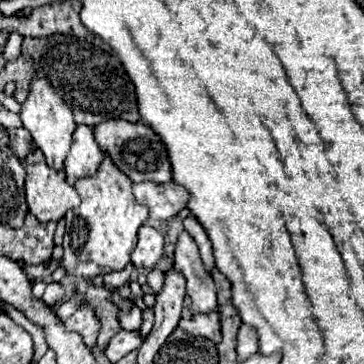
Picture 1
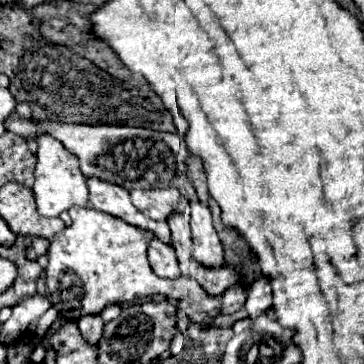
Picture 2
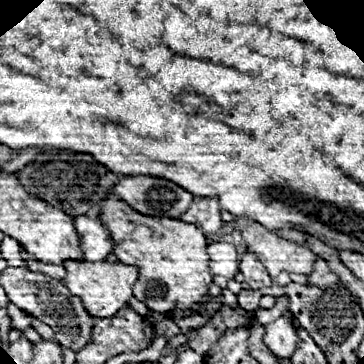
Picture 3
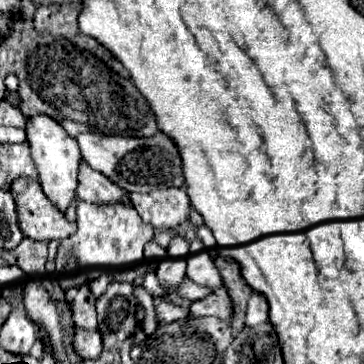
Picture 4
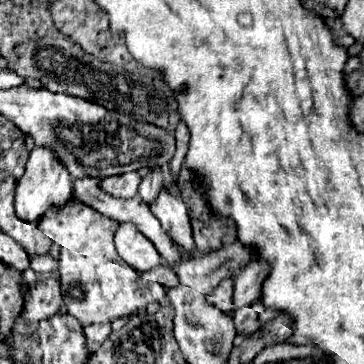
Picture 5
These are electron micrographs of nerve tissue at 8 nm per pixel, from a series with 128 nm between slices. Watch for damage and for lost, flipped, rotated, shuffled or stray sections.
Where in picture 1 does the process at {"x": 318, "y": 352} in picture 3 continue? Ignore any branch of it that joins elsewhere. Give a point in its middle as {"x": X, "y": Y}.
{"x": 166, "y": 314}

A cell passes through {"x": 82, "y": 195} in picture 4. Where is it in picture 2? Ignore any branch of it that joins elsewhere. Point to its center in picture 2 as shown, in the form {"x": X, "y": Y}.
{"x": 108, "y": 198}

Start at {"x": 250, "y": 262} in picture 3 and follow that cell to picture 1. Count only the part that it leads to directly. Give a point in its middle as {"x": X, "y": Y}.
{"x": 155, "y": 278}

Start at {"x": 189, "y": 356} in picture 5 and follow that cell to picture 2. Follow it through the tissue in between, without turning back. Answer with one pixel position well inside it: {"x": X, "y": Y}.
{"x": 197, "y": 306}

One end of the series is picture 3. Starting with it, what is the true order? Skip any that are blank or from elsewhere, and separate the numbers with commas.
3, 1, 4, 2, 5

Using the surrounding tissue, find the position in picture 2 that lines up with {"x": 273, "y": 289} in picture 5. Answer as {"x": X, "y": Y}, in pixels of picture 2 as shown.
{"x": 286, "y": 283}

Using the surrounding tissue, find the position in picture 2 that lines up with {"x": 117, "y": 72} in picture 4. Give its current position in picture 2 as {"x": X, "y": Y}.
{"x": 118, "y": 74}

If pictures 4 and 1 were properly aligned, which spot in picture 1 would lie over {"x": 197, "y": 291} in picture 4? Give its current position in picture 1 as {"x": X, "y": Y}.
{"x": 196, "y": 303}

